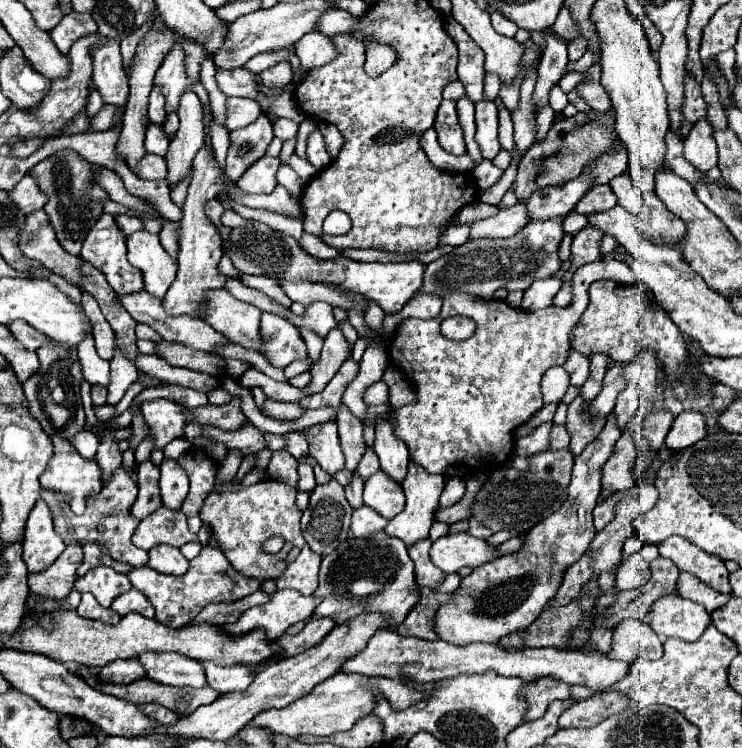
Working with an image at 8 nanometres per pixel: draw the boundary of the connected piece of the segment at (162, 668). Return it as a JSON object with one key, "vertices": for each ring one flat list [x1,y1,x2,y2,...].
{"vertices":[[143,653,137,661,145,667,147,677,177,687,201,687,207,685,205,673,199,661,179,653]]}

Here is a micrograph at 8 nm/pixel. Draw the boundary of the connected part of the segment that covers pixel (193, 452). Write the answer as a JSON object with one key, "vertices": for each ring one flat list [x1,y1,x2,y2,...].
{"vertices":[[189,449,185,455,177,459,177,463,187,473,189,483,191,483,191,489,181,507,181,511,187,517,191,517,199,513,205,497,213,489,217,465,213,465,213,459,207,457,207,453,201,453,199,449]]}

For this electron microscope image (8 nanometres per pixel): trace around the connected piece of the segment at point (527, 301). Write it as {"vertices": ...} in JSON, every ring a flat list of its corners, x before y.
{"vertices":[[551,277,549,281,535,281,525,291,521,307,527,311,537,311,537,309,553,305,553,297,561,289,561,285,563,285,563,279,559,279,559,277]]}

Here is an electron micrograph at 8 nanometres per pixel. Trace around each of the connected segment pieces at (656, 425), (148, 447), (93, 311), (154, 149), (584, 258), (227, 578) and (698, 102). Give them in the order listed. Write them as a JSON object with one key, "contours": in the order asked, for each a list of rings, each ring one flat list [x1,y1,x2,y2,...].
{"contours":[[[667,409,647,417,647,421,643,425,643,435,655,451,659,451,665,445,665,437,671,429,671,423,673,423,673,413]],[[147,435,147,437,145,437,145,441,139,445,139,449,135,449,135,461,137,461,137,465,141,465,141,463,149,461,151,451,153,451,153,441,151,441,151,437]],[[89,293,83,295,83,303,81,303,81,305,83,305,83,311,85,311,85,315,89,317,89,321,91,321,91,325,93,325,93,337,95,337,97,353,99,353,101,359,107,359,107,361,109,361,109,357,113,355,115,333,113,333,113,329,107,325,105,317,103,317,99,305,97,305,97,301,95,301]],[[151,123,147,133,145,133,145,149,147,149,147,153,155,153,155,155,165,157,167,147,169,147,169,141,165,137,165,131,159,125]],[[587,225,585,229,581,229,575,237,573,237,573,245,571,245,571,267,569,271,577,271,579,267,599,261,601,259,601,251,599,251,599,243,603,239,603,231]],[[203,547,201,553,189,563,189,571,181,577,161,575,151,567,137,567,129,571,129,581,135,589,139,589,155,607,155,619,169,625,169,627,183,627,187,625,209,601,235,601,241,599,261,587,259,581,249,581,249,577,241,577,225,555,215,547]],[[685,77,685,135,689,133,693,121,707,115,707,103,701,95,701,85,695,81,695,77]]]}

